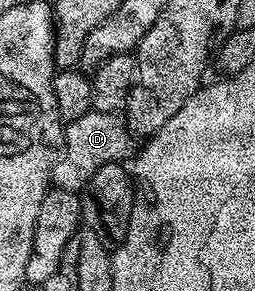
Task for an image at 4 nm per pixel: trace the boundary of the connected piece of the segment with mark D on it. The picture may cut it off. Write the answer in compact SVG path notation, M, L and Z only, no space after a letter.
M95 109L86 112L82 117L78 117L78 121L69 123L64 128L64 150L60 152L60 160L52 170L51 186L77 193L83 192L90 177L94 177L94 173L102 169L102 165L127 160L132 142L134 136L129 131L123 114Z

